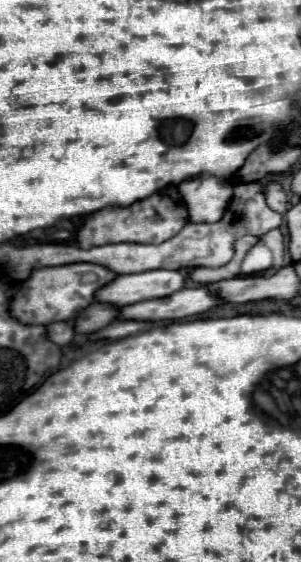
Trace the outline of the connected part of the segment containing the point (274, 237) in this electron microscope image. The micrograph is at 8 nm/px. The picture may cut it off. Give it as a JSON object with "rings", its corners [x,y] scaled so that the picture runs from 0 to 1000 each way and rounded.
{"rings":[[[904,409],[904,413],[890,413],[877,420],[877,431],[904,445],[904,452],[910,452],[910,470],[904,470],[904,477],[877,491],[904,491],[910,484],[924,484],[937,477],[937,463],[944,463],[944,420],[930,416],[930,409]]]}

